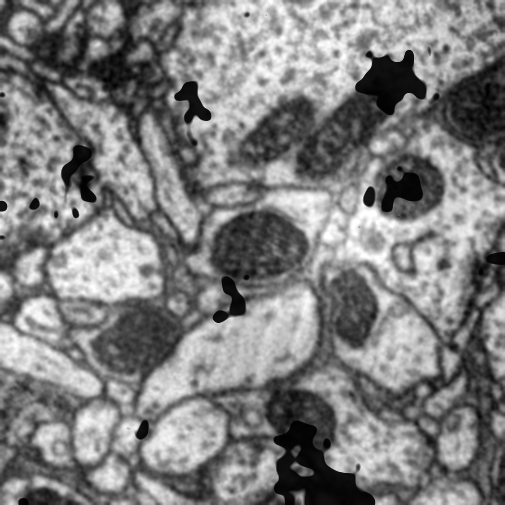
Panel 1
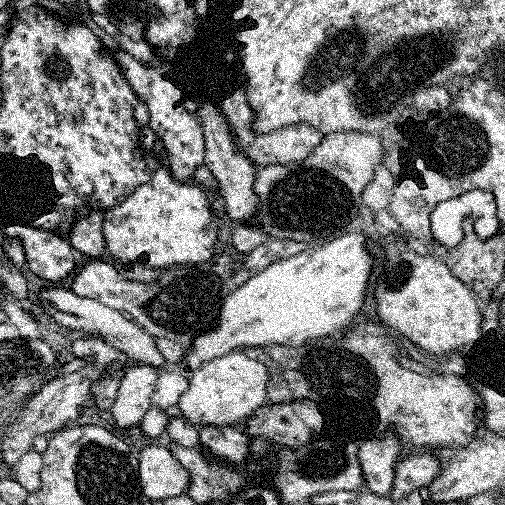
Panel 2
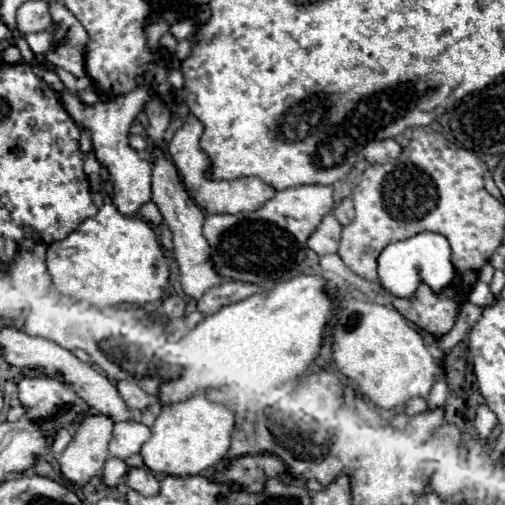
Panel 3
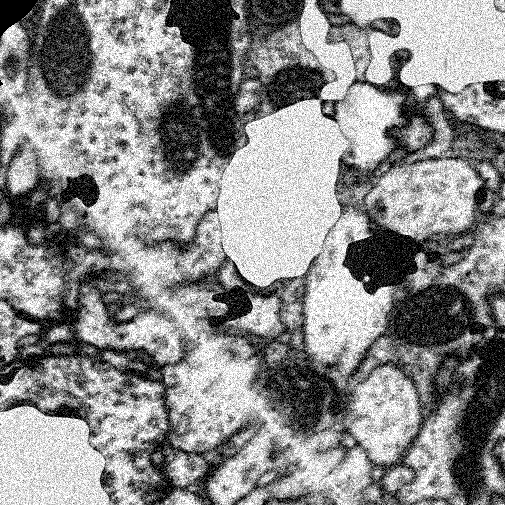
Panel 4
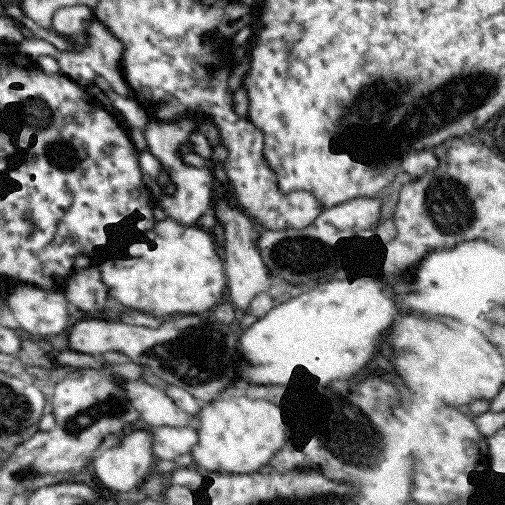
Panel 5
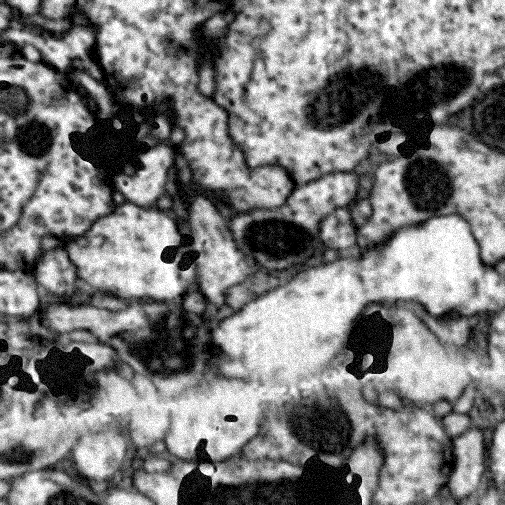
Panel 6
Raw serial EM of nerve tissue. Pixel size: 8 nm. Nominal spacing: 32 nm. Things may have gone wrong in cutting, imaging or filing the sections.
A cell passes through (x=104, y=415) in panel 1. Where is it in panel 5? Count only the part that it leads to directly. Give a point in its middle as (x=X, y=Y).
(x=122, y=467)

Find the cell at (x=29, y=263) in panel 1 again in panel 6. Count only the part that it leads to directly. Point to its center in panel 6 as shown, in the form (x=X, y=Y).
(x=53, y=271)

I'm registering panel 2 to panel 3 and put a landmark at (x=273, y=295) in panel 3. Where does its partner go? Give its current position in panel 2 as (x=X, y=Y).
(x=324, y=250)

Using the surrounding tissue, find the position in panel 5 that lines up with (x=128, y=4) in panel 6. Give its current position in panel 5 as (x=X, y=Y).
(x=154, y=26)

